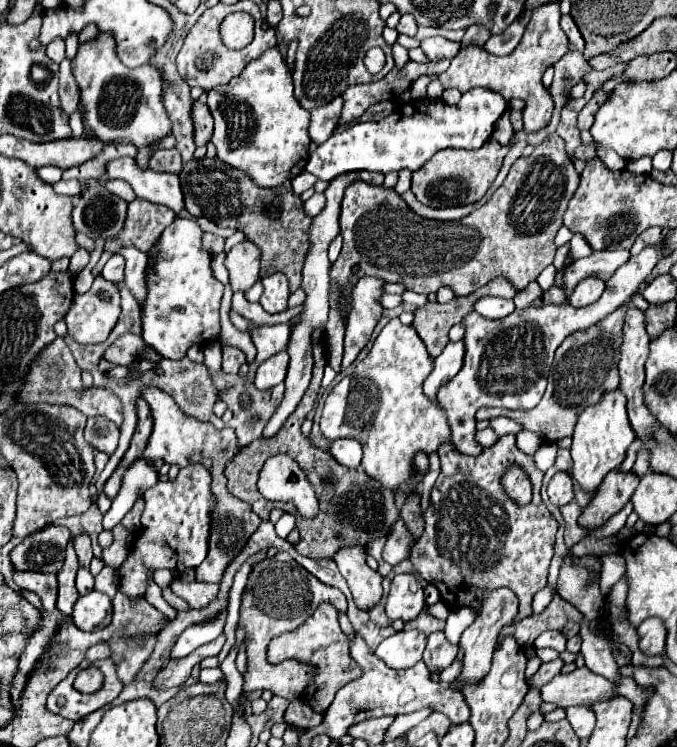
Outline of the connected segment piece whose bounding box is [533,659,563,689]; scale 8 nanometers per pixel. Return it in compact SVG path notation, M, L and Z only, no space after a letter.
M555 659L555 661L549 661L549 663L541 663L539 671L533 677L533 685L539 689L541 685L549 683L555 675L561 673L561 667L563 667L563 661L561 659Z

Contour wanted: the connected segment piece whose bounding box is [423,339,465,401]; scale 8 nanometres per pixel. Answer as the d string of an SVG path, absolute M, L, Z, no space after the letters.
M461 339L461 341L455 341L455 343L449 341L447 347L443 349L443 353L433 361L435 367L433 367L431 375L427 377L427 381L423 383L423 391L431 401L435 401L437 387L445 385L447 381L451 381L461 371L463 357L465 357L465 343Z

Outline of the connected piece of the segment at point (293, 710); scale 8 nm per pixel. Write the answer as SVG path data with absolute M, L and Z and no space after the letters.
M293 701L293 703L289 703L283 719L289 725L299 725L299 727L311 729L323 721L323 715L315 713L309 705L305 705L305 701Z

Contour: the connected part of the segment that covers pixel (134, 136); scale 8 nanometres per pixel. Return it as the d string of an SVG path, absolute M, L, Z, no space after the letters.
M99 33L97 39L79 45L79 53L73 59L73 75L81 89L81 101L87 109L87 121L91 129L95 131L97 139L103 143L115 143L115 145L133 143L139 151L135 155L137 165L141 165L141 169L147 169L149 157L155 151L153 145L157 145L163 137L171 133L171 121L161 103L161 77L157 69L127 69L115 55L113 37L109 33Z

